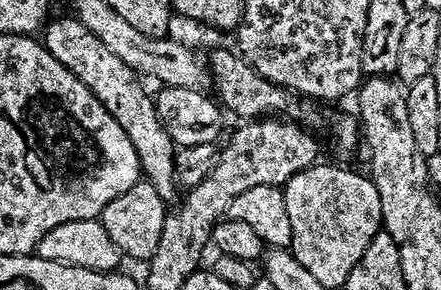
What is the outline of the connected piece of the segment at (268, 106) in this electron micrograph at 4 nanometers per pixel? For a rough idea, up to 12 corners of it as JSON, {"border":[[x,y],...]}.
{"border":[[216,49],[213,95],[242,118],[279,114],[318,130],[317,103],[260,78],[237,51]]}

